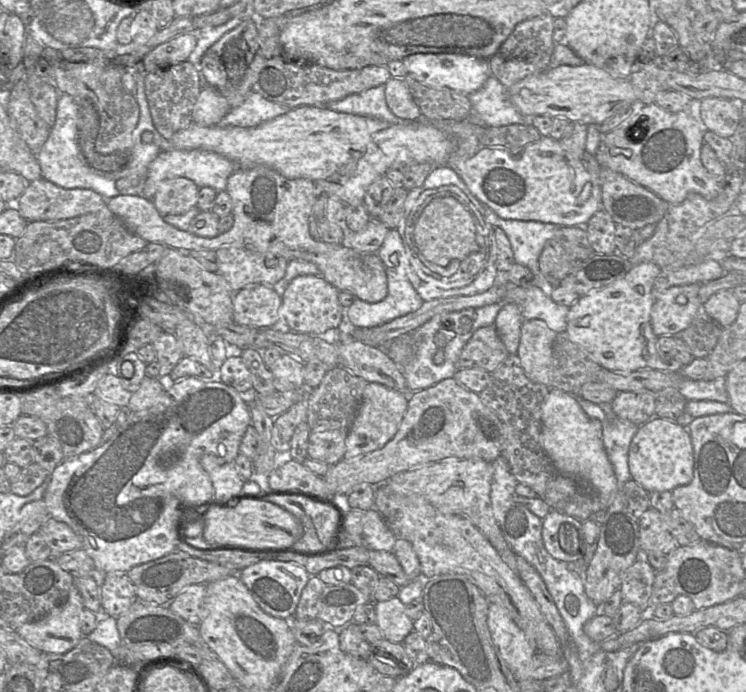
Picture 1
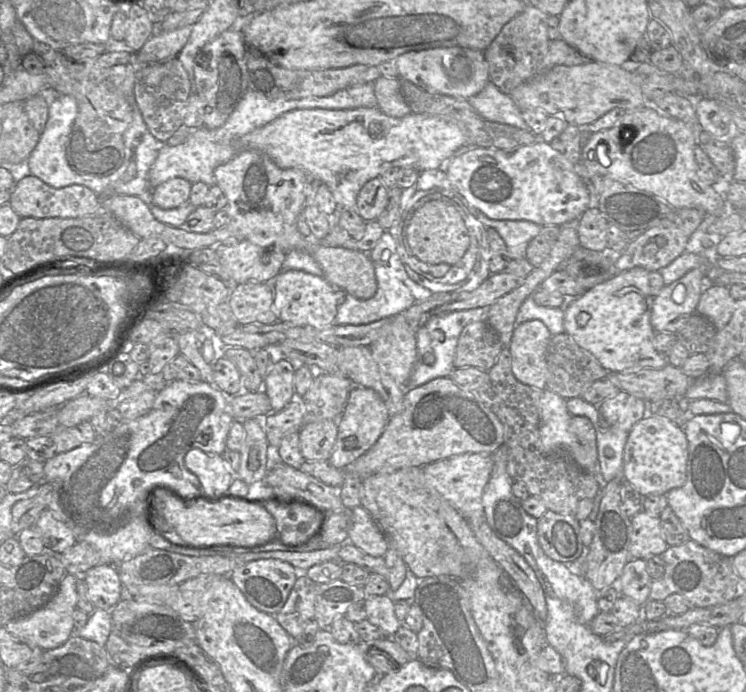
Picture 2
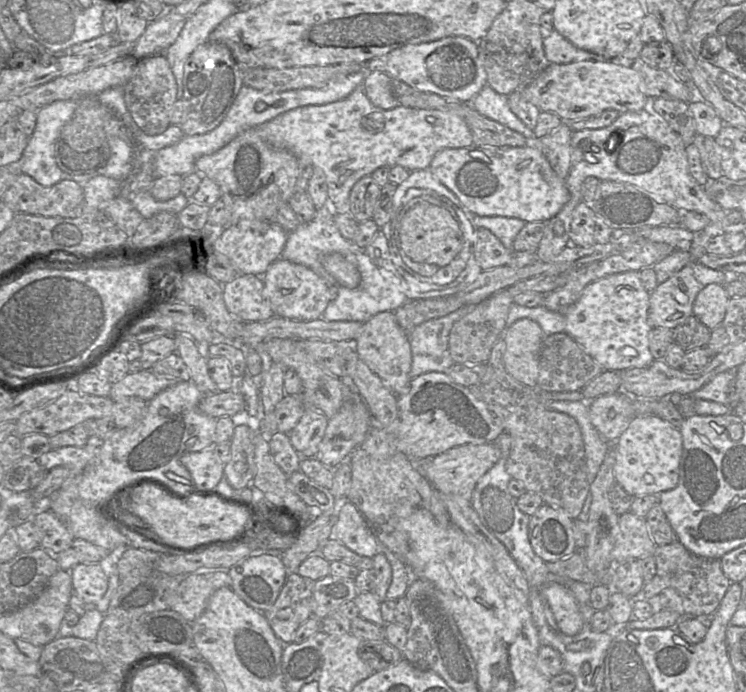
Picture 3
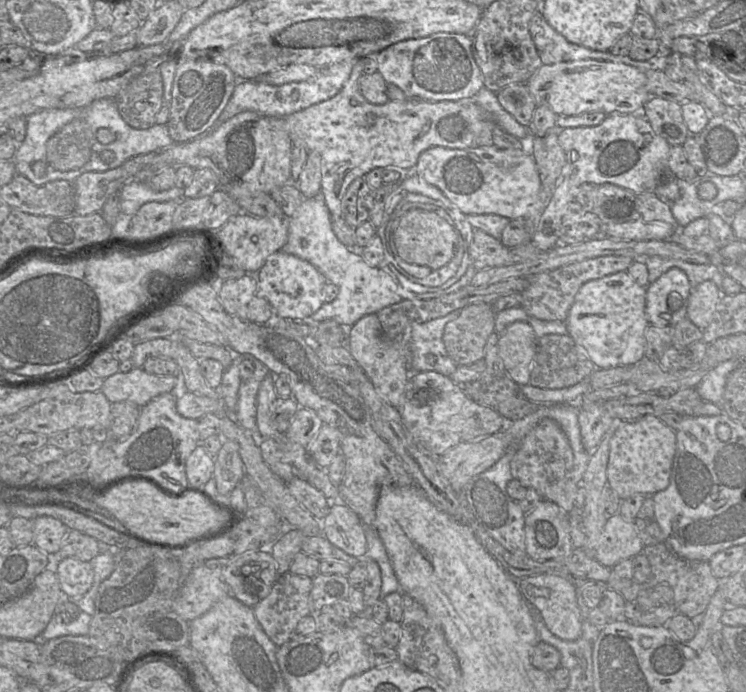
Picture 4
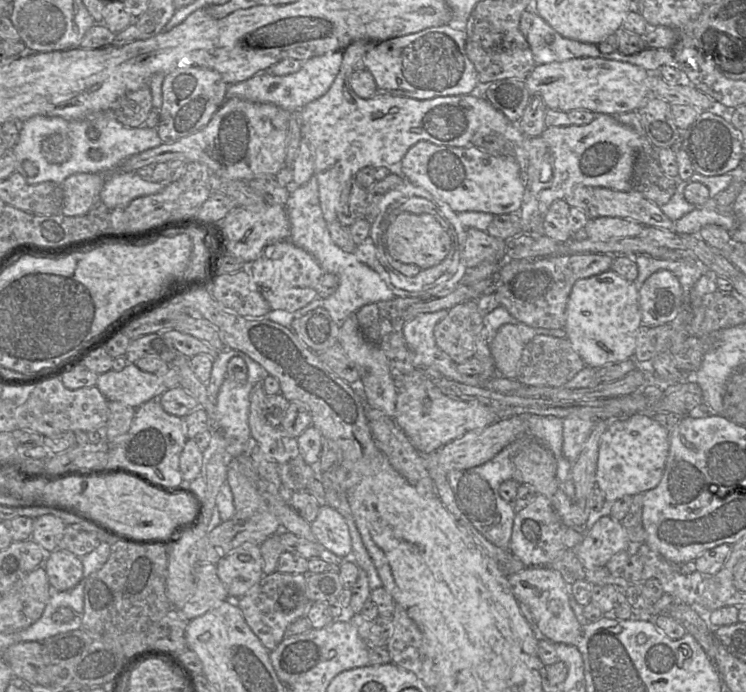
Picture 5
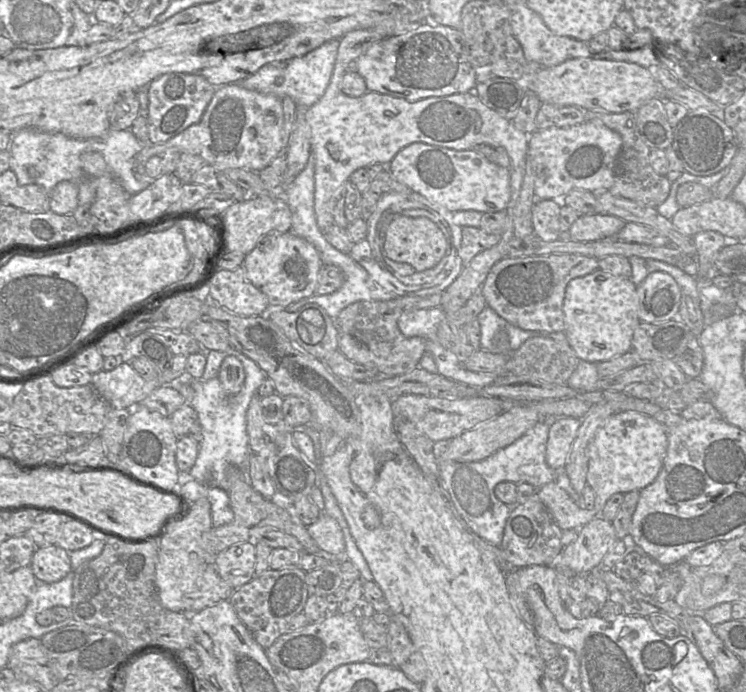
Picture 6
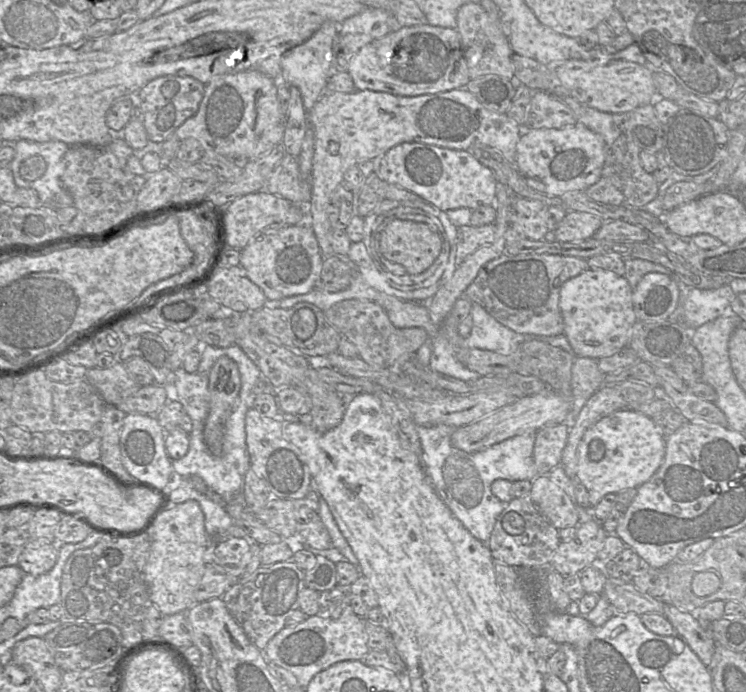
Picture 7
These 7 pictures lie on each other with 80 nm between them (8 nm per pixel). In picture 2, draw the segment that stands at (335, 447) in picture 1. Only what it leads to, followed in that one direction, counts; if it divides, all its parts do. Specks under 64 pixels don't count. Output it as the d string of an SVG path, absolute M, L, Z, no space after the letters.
M333 420L304 424L299 429L299 446L305 460L328 461L335 446L338 429Z

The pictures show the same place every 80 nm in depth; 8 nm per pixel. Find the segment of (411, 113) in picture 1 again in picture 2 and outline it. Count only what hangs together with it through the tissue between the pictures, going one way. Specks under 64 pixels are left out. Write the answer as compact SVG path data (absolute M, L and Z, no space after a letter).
M380 76L374 81L377 108L391 117L403 117L412 113L400 92L400 79Z

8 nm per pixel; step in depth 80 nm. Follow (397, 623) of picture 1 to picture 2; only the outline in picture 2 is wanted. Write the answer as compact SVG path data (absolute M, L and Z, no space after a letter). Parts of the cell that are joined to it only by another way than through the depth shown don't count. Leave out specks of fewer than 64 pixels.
M387 595L367 596L363 604L366 620L380 628L385 638L391 638L403 626L395 615L395 601Z

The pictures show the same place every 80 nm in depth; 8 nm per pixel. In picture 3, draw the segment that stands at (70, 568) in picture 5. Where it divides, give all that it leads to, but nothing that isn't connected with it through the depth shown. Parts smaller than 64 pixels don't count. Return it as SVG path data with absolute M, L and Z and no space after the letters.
M79 564L70 570L74 595L95 607L107 593L108 577L100 564Z

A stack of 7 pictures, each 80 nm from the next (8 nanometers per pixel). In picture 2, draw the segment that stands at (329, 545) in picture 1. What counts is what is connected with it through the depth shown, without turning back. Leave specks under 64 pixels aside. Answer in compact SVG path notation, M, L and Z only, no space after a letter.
M272 499L265 508L276 521L279 541L292 547L317 535L325 518L319 508L297 499Z

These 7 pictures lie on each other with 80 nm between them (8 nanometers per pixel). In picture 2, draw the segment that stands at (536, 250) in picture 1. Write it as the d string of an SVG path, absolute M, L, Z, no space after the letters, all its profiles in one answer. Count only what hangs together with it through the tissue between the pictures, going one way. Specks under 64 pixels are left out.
M469 204L472 215L484 225L494 228L505 241L511 259L526 258L529 242L540 232L540 225L526 220L497 220L487 217Z

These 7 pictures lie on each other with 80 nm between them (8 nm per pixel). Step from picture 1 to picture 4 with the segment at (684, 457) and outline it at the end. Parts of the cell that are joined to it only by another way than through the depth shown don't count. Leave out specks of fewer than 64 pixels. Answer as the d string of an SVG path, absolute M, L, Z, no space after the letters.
M645 415L634 421L621 421L610 437L607 485L622 499L653 494L666 489L670 483L676 453L676 431L658 416Z

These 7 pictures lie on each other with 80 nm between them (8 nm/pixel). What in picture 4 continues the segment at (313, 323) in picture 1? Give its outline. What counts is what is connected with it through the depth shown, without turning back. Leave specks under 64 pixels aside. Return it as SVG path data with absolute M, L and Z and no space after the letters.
M283 250L271 254L258 271L246 273L255 278L260 293L280 318L307 320L324 303L322 289L327 282L324 276L310 262Z

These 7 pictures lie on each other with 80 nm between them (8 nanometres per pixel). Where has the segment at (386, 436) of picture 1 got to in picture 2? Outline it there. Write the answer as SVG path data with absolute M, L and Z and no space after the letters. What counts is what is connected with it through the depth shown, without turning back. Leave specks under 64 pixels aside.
M355 386L349 393L345 408L337 421L337 439L328 463L344 469L366 453L383 433L390 416L380 395L371 388Z

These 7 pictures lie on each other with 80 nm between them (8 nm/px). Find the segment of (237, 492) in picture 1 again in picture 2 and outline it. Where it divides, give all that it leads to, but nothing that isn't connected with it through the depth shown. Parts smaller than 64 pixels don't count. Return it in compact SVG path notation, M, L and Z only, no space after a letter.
M200 449L188 451L184 457L184 464L198 477L202 492L213 498L229 494L228 489L237 478L221 455L206 453Z

